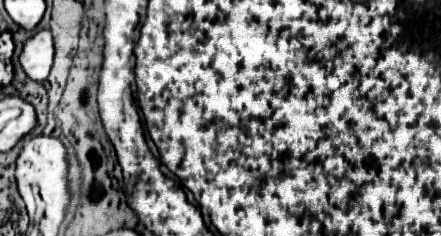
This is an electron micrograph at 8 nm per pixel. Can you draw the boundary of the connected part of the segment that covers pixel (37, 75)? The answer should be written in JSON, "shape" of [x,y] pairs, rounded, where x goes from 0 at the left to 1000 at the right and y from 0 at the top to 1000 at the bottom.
{"shape":[[[109,123],[77,140],[45,225],[45,275],[73,343],[104,343],[122,258],[122,182]]]}

